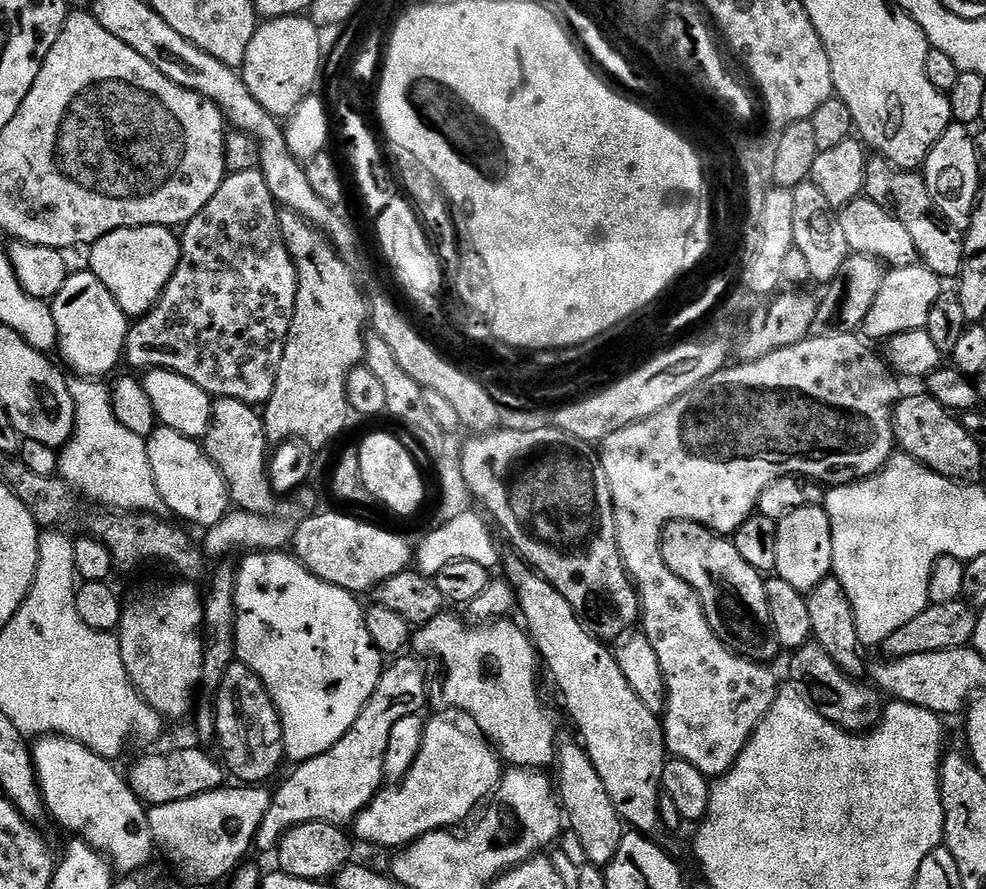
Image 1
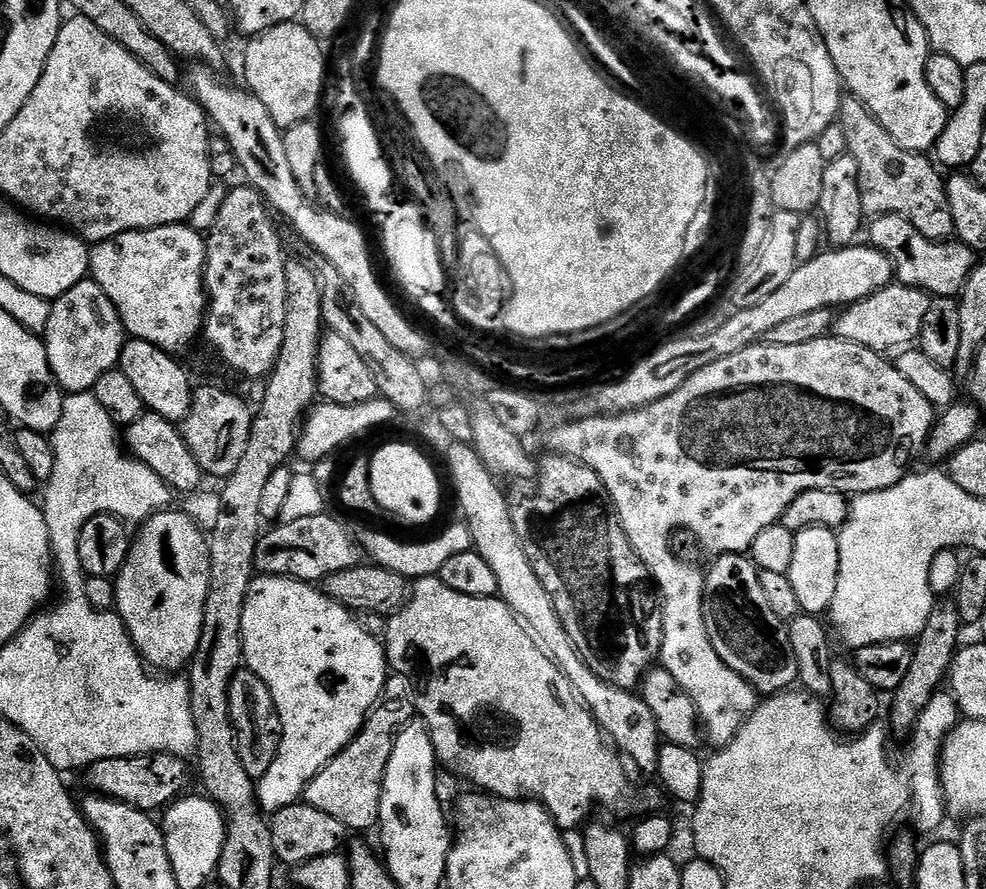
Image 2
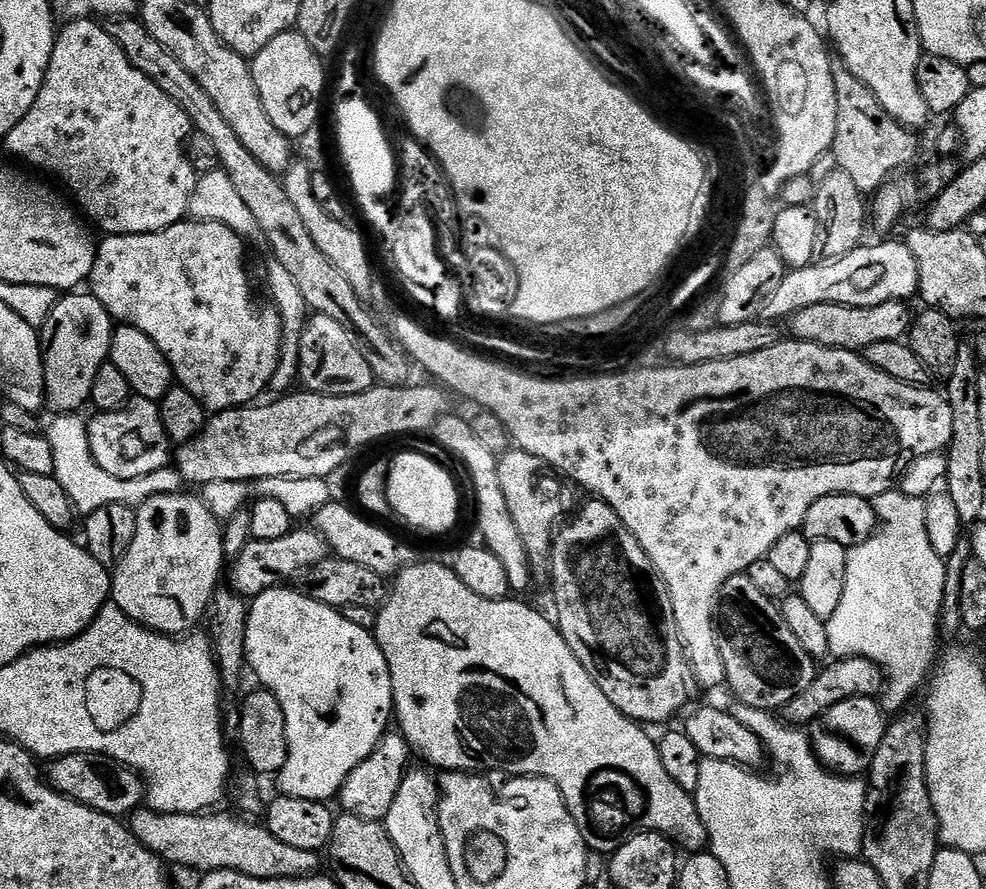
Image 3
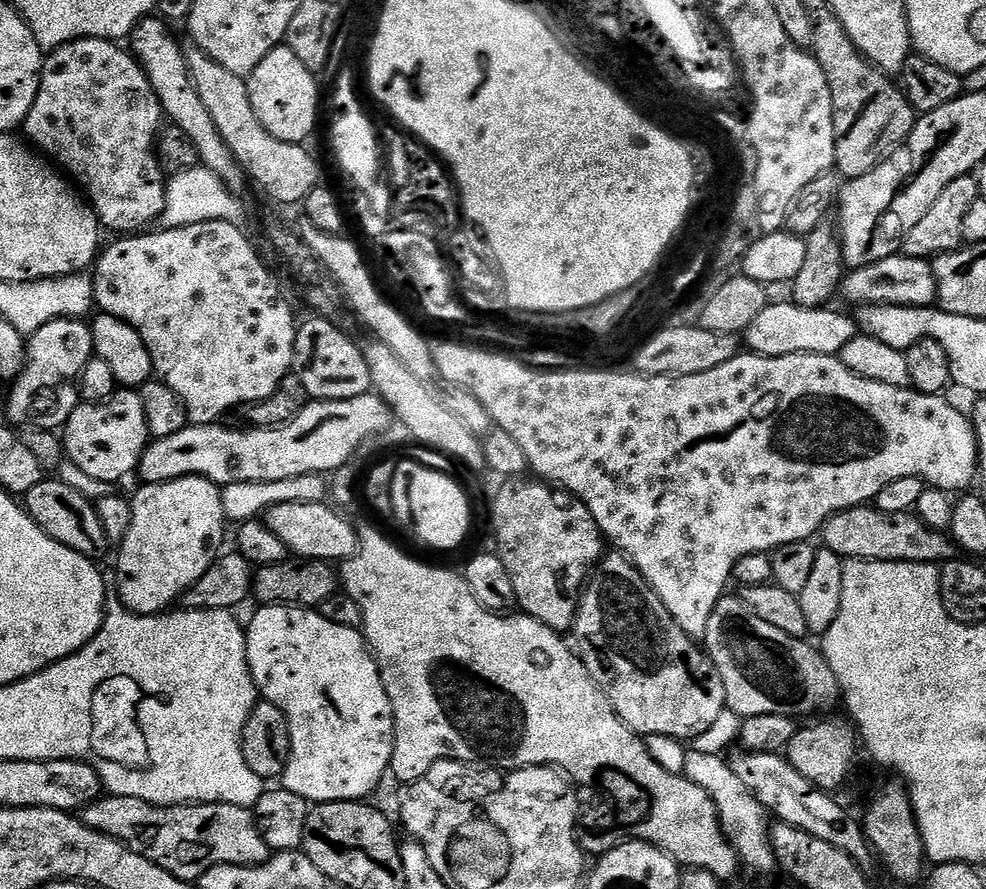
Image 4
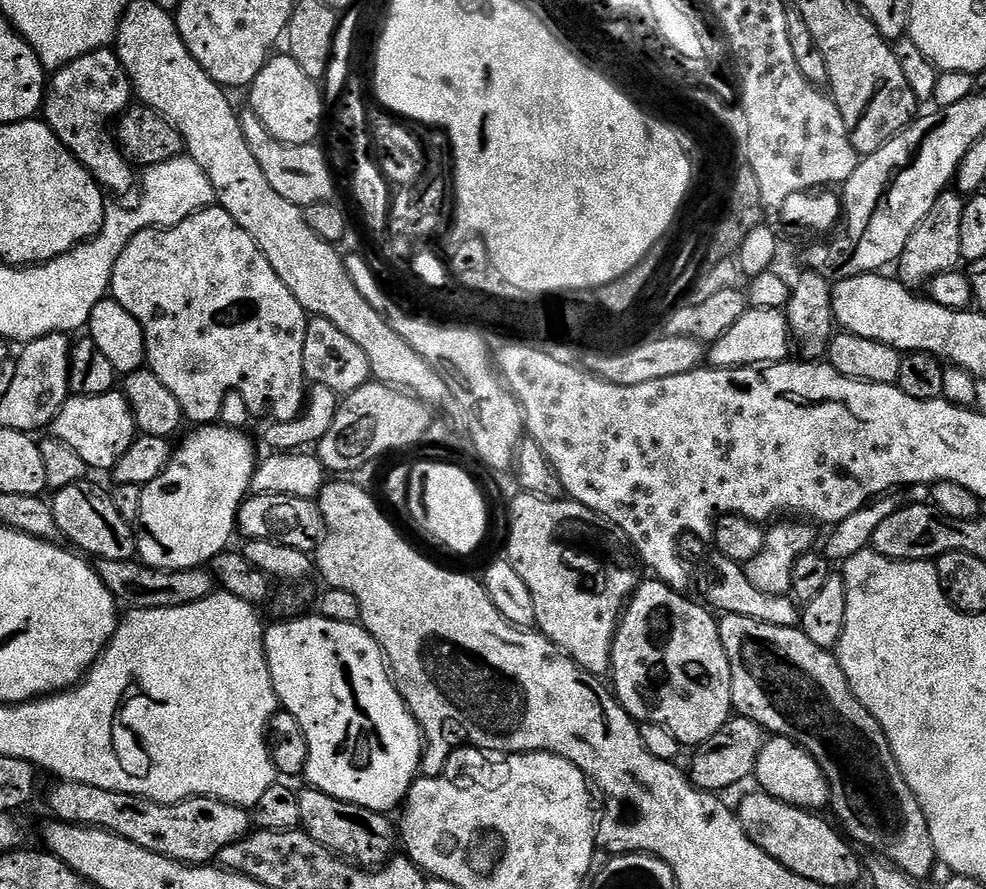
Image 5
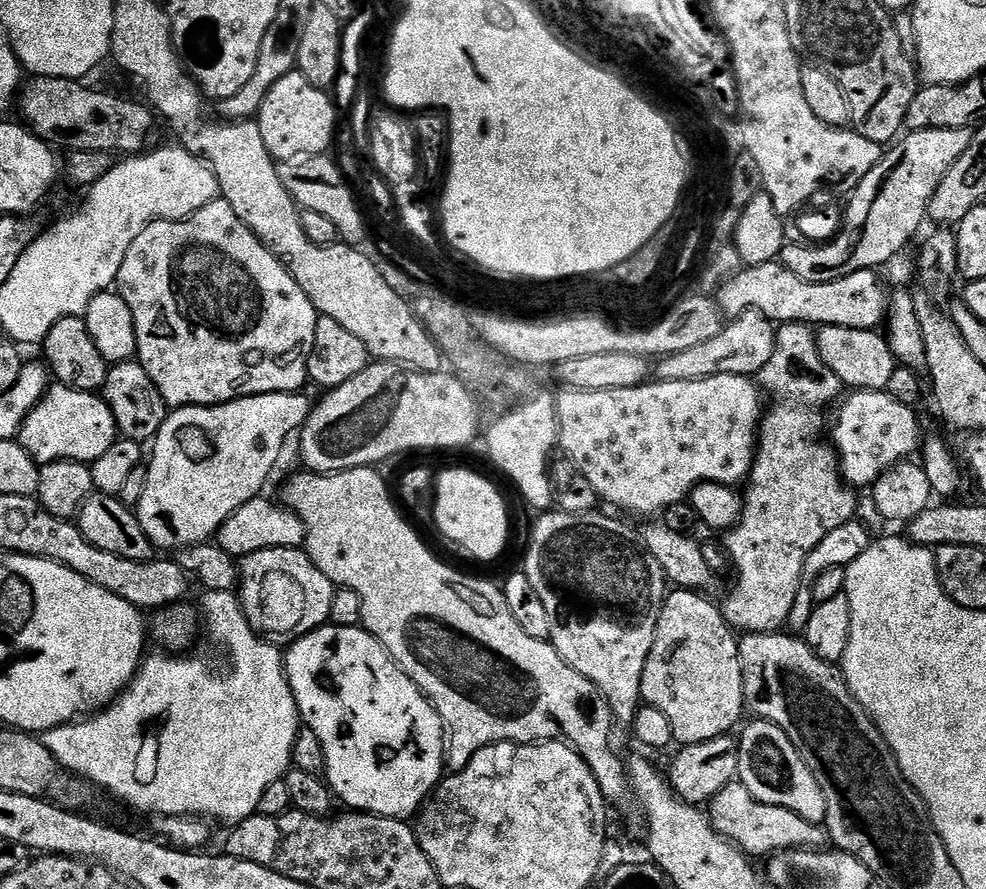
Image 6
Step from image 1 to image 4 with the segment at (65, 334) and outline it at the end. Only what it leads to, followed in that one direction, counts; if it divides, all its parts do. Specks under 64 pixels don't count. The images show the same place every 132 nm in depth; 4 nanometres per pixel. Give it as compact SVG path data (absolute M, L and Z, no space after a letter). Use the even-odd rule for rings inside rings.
M65 318L46 322L46 326L31 333L26 363L8 396L8 416L13 425L60 430L82 403L81 377L94 355L93 329L84 323L80 318Z

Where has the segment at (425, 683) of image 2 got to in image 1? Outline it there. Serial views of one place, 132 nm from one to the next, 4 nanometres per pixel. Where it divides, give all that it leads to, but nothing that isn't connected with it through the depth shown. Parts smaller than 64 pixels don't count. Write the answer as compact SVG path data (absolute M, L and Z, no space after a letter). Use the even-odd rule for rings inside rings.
M442 614L430 623L417 627L411 642L411 647L417 648L415 651L421 657L429 656L440 663L440 673L434 676L430 684L431 703L436 703L440 708L449 704L450 707L465 712L480 727L479 735L495 748L497 756L505 765L547 769L553 763L554 749L558 744L556 716L540 697L540 688L536 685L538 653L531 636L519 623L511 624L513 621L508 618L480 622L473 626L471 623L463 624L456 616L448 615Z

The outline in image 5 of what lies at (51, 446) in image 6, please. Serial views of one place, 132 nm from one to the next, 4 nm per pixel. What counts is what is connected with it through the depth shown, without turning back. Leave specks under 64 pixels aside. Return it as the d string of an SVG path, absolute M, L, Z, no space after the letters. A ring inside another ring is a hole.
M113 390L101 396L69 395L55 420L50 425L55 439L76 451L89 469L110 470L126 454L126 450L137 438L134 414L126 402L123 391Z

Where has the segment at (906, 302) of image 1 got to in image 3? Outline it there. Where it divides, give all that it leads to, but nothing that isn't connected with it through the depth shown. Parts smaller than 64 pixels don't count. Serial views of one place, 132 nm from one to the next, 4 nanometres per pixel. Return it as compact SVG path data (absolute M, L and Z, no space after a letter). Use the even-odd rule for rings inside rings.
M902 300L882 302L882 306L806 306L790 318L791 339L805 340L811 344L821 344L827 348L844 348L847 352L860 352L878 342L903 341L909 335L914 321L913 313L908 313L909 305Z

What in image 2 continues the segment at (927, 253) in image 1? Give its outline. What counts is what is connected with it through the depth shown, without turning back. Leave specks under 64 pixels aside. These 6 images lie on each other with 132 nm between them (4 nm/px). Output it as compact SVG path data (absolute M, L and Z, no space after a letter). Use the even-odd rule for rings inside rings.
M848 94L841 99L838 123L842 126L842 134L846 134L847 155L852 156L858 164L858 186L865 217L901 216L909 220L914 230L921 232L927 240L947 241L955 233L956 227L954 214L950 214L946 180L943 175L940 177L941 169L925 153L911 152L898 146L898 142L886 134L884 127L873 118L857 96Z

